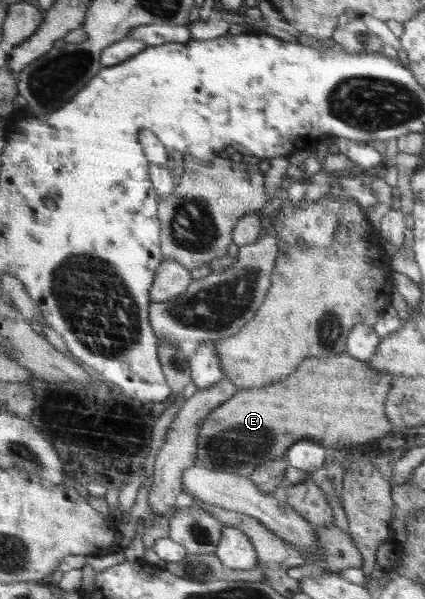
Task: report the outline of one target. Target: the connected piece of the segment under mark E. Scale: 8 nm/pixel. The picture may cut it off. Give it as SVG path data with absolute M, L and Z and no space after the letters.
M346 353L336 357L310 357L286 377L286 381L270 383L260 389L238 389L235 394L215 407L203 417L199 425L196 463L202 467L220 472L234 472L249 476L264 462L285 458L288 447L300 439L314 439L322 445L351 445L365 443L368 439L382 437L392 429L390 421L384 417L384 401L392 388L392 376L384 371L374 371L355 357Z

